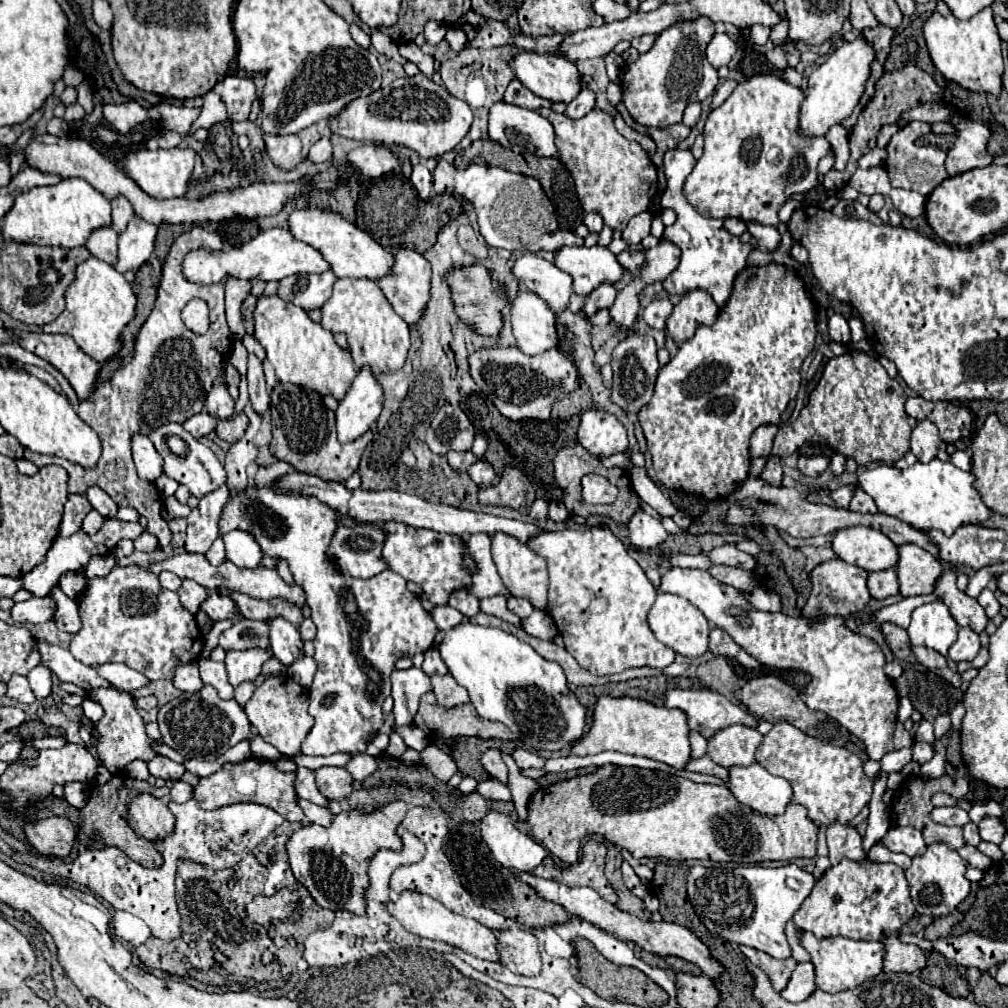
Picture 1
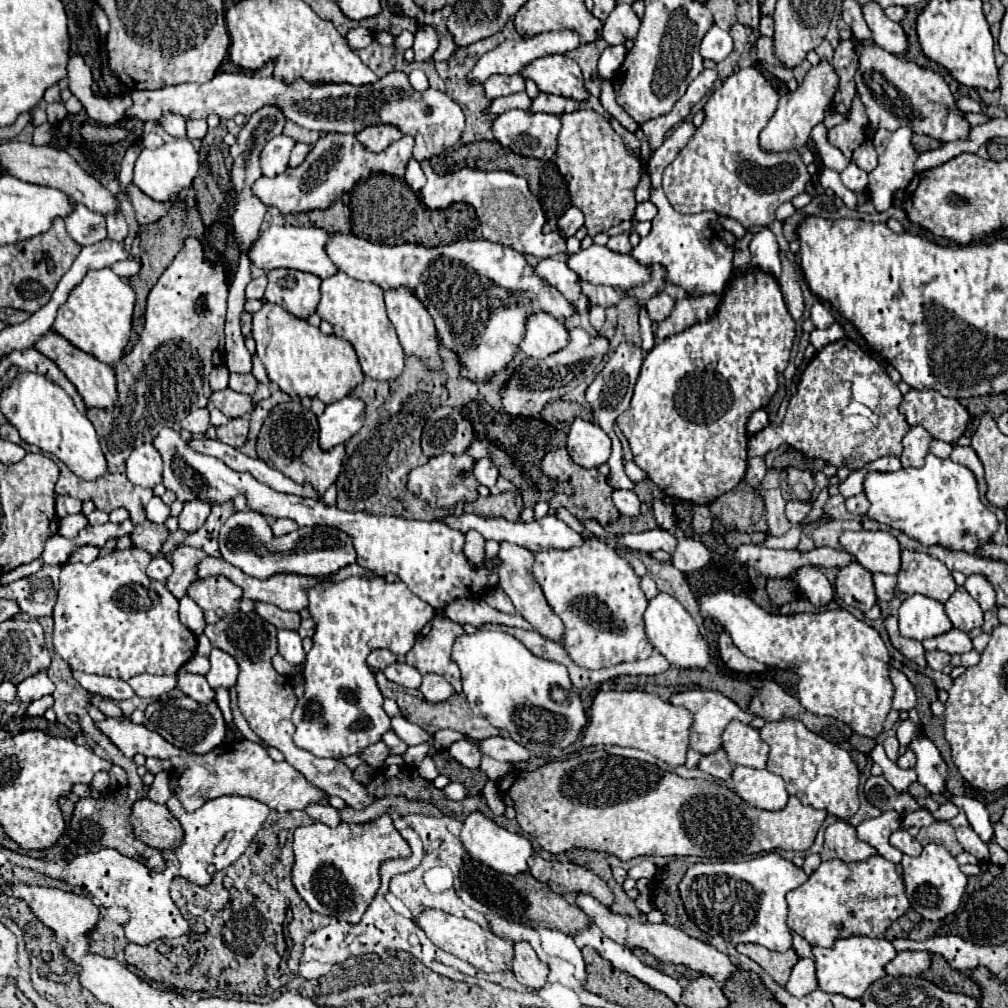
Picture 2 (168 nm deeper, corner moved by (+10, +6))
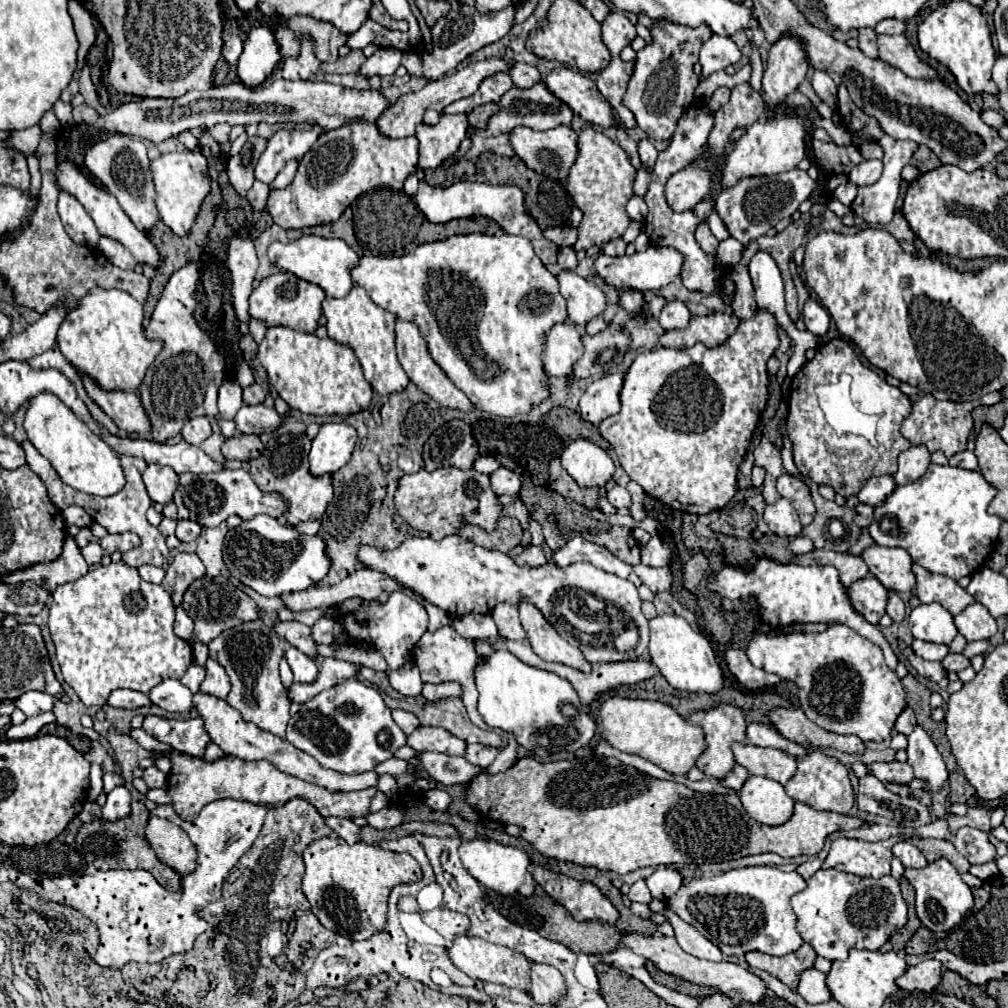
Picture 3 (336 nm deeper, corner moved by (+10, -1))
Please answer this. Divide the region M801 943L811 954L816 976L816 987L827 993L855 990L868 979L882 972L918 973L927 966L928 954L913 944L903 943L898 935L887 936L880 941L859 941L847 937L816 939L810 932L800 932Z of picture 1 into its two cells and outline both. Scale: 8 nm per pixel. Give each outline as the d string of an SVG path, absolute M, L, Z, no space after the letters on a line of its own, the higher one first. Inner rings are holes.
M800 932L801 943L805 950L811 954L816 976L816 987L827 993L840 993L841 991L855 990L868 979L877 977L884 972L883 958L886 947L880 941L859 941L847 937L831 937L816 939L810 932Z
M898 935L883 938L886 947L883 970L890 973L918 973L927 966L928 954L913 944L903 943Z

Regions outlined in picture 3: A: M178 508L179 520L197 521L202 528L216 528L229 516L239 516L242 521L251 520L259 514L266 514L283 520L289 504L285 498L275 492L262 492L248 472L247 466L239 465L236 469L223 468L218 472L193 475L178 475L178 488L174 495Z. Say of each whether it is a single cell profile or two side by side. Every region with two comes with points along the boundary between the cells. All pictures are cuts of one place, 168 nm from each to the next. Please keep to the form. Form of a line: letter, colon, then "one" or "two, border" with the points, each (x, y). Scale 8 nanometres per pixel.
A: one

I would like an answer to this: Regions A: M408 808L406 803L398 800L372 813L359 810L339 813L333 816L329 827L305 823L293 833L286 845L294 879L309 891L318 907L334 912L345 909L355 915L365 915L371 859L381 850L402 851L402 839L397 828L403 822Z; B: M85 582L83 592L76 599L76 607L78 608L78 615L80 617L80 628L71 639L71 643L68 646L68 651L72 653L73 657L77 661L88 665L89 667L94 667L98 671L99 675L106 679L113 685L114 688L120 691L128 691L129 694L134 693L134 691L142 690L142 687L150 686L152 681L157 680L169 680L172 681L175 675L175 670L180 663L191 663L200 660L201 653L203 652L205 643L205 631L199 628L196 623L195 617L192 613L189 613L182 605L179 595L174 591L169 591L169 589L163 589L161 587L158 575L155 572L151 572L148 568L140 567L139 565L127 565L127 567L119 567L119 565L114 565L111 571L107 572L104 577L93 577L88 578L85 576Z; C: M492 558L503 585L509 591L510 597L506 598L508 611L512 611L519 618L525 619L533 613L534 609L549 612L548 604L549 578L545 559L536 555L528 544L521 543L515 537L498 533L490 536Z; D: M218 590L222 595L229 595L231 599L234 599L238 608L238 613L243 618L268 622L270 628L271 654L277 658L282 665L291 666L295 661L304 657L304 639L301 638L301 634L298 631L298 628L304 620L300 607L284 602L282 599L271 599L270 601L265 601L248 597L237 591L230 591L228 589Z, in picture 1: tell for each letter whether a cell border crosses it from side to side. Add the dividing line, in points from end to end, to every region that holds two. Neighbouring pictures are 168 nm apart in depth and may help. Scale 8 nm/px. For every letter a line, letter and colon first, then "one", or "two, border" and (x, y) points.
A: one
B: two, border (96, 668), (107, 662), (122, 662), (142, 672), (152, 680)
C: two, border (510, 596), (524, 598), (534, 608)
D: two, border (268, 622), (273, 618), (281, 616), (298, 627)

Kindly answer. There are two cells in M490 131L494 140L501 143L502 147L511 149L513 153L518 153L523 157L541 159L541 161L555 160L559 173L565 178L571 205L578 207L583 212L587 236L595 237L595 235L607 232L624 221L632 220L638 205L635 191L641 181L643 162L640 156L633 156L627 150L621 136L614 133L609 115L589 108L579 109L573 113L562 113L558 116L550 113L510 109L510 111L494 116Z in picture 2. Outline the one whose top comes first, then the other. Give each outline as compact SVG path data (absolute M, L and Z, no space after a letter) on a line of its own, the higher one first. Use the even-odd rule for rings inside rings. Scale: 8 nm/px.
M579 109L573 113L562 113L558 115L561 129L557 137L557 149L554 160L565 178L570 194L570 202L578 207L584 216L584 227L587 228L587 236L595 237L599 233L607 232L624 221L631 221L637 208L636 188L641 181L643 162L640 156L633 156L627 150L621 136L614 133L610 125L609 115L596 112L593 109Z
M510 109L500 115L494 116L490 128L494 140L501 143L502 147L511 149L523 157L541 159L541 161L553 160L557 149L557 137L561 123L557 115L550 113L533 113L529 110Z

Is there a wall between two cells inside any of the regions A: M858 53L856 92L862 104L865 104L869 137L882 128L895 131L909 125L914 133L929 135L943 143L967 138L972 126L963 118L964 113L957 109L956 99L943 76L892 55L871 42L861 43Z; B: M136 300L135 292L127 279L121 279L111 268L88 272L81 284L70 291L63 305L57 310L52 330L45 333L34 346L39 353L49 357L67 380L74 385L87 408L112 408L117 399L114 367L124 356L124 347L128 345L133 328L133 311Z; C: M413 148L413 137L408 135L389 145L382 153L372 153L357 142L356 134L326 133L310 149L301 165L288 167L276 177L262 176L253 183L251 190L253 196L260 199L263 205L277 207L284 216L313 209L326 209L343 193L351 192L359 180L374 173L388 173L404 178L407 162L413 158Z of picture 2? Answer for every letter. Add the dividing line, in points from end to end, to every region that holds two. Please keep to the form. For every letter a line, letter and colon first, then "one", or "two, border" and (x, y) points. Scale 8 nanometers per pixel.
A: one
B: two, border (51, 330), (58, 332), (82, 351), (113, 367)
C: one

